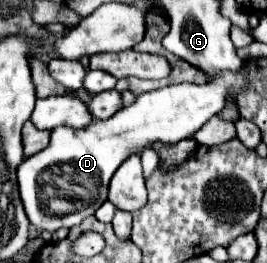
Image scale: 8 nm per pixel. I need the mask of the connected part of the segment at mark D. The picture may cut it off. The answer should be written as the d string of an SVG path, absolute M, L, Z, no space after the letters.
M246 66L236 74L222 72L202 86L176 84L140 94L132 106L122 108L110 120L94 120L94 124L82 130L68 126L54 128L48 146L18 166L20 196L30 224L48 232L80 224L108 200L110 178L132 152L140 152L154 140L178 142L192 138L204 122L226 106L228 98L240 94L244 82Z

